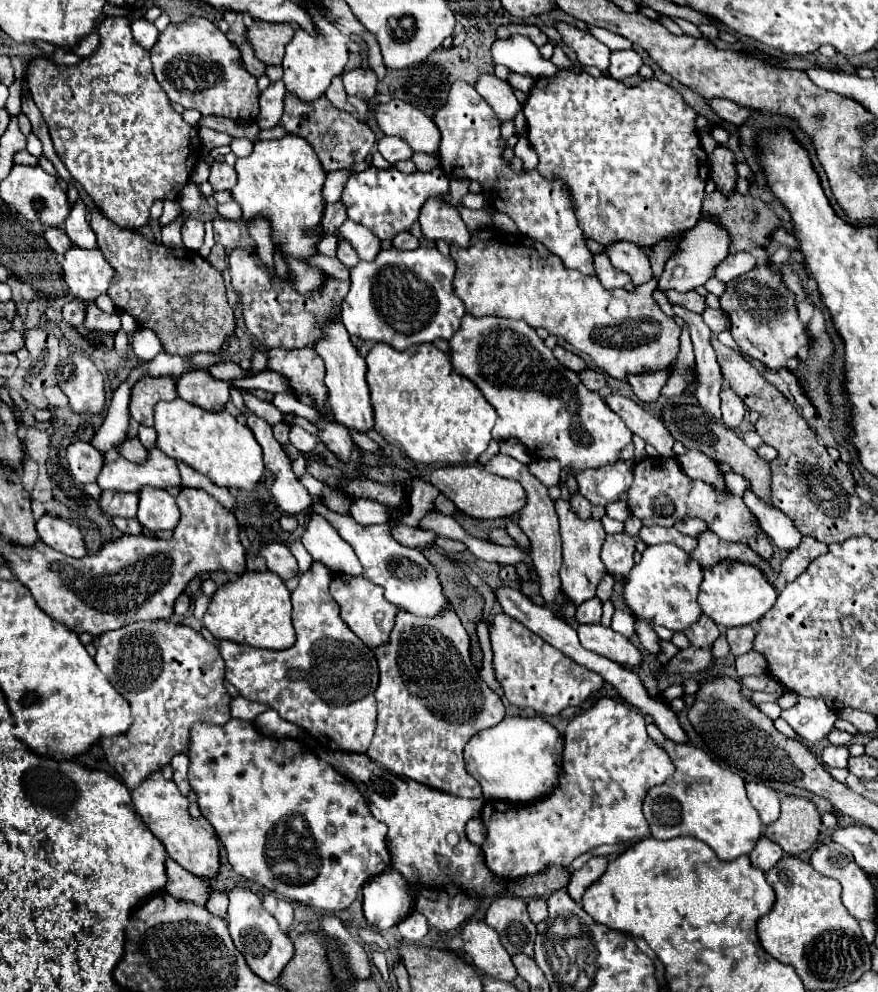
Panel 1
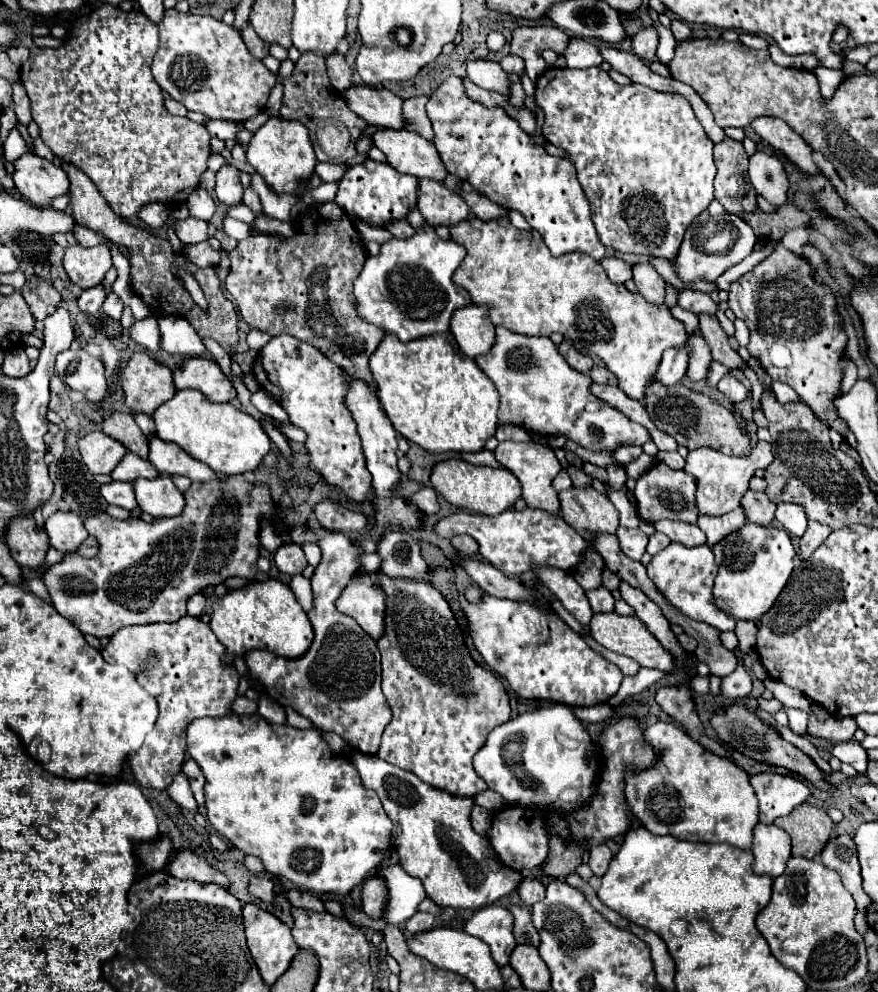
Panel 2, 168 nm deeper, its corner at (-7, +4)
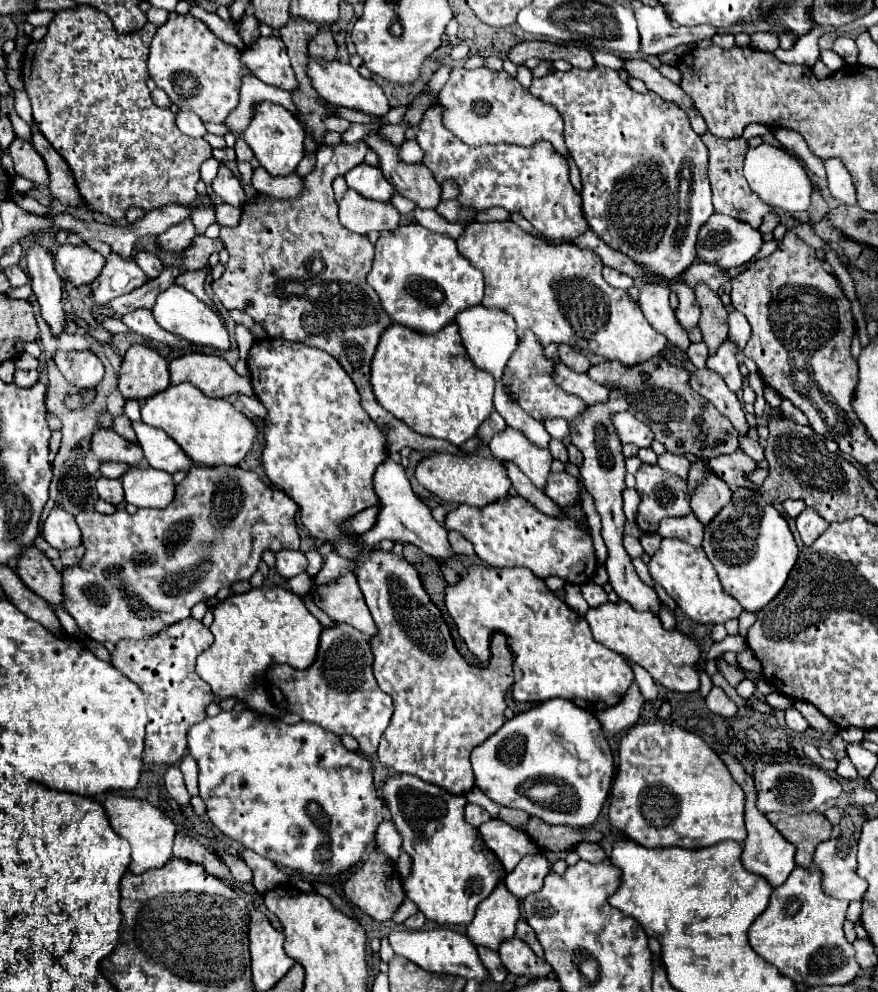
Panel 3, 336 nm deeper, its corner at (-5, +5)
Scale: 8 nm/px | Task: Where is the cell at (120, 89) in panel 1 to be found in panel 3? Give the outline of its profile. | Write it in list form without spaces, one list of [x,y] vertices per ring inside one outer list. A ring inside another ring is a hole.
[[[80,6],[80,8],[70,8],[70,10],[60,10],[56,12],[54,20],[50,22],[48,26],[48,34],[44,40],[40,42],[30,42],[26,52],[24,52],[24,62],[22,62],[22,76],[24,76],[24,86],[26,86],[26,94],[30,98],[30,104],[32,104],[32,112],[34,112],[34,122],[38,126],[38,130],[46,136],[46,140],[52,144],[52,148],[68,162],[74,178],[76,178],[76,184],[78,184],[78,190],[82,194],[82,198],[86,200],[86,204],[102,214],[108,214],[110,218],[114,220],[120,220],[126,216],[126,210],[130,206],[140,206],[144,208],[146,212],[150,210],[156,210],[156,208],[162,208],[166,204],[186,204],[190,206],[194,200],[196,200],[196,182],[200,180],[200,164],[204,160],[210,160],[212,158],[212,146],[204,140],[204,138],[192,138],[192,136],[186,136],[178,126],[176,126],[176,114],[168,108],[158,108],[152,98],[150,98],[150,90],[146,86],[146,80],[150,78],[148,76],[148,68],[146,68],[146,60],[148,60],[148,46],[150,46],[150,40],[156,32],[156,26],[152,22],[146,22],[144,28],[136,30],[136,32],[128,32],[128,34],[120,34],[112,20],[108,18],[108,14],[96,10],[96,8],[90,8],[90,6]]]

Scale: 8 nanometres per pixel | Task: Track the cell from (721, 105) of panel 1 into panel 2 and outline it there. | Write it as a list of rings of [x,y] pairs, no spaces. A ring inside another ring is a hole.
[[[760,117],[752,123],[752,129],[776,151],[784,153],[792,163],[796,163],[804,173],[808,175],[818,175],[820,169],[812,161],[812,149],[810,145],[794,133],[782,119],[774,117]]]

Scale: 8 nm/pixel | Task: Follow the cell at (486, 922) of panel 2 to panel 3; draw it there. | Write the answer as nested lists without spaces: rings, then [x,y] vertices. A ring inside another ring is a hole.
[[[498,884],[496,890],[478,904],[474,920],[466,926],[466,936],[476,946],[498,950],[500,942],[514,936],[518,916],[520,910],[516,896],[512,896],[504,884]]]

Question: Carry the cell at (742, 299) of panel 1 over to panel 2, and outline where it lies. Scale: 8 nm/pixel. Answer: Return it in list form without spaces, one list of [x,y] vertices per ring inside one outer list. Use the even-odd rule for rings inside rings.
[[[778,245],[754,271],[730,285],[728,305],[738,319],[746,321],[750,329],[750,355],[760,361],[764,371],[774,381],[788,383],[822,423],[848,437],[850,429],[834,409],[834,399],[842,395],[840,383],[844,371],[840,361],[844,359],[848,337],[836,311],[836,297],[830,287],[814,279],[810,263]]]

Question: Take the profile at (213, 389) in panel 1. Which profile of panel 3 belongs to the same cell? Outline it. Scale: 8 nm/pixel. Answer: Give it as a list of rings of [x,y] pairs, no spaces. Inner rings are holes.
[[[184,354],[170,362],[172,384],[190,382],[210,398],[226,398],[230,394],[254,396],[250,378],[236,374],[236,370],[218,356],[208,354]]]

